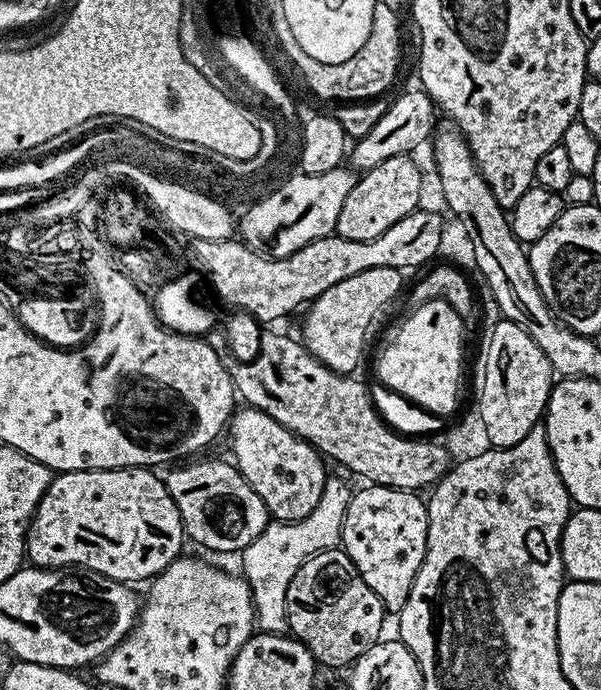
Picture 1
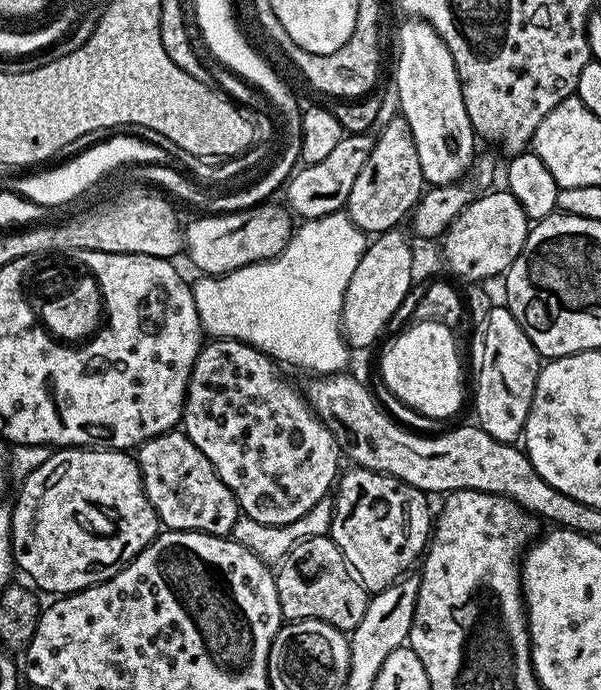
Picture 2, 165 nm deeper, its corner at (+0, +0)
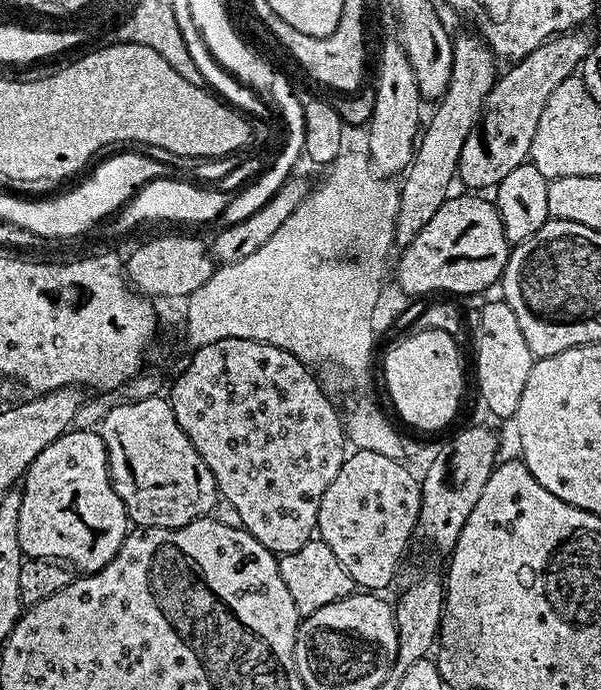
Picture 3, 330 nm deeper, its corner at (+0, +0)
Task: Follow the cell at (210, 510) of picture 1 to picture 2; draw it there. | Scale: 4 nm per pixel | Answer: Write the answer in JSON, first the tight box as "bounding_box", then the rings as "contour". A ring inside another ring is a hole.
{"bounding_box":[134,431,242,536],"contour":[[[183,431],[163,432],[161,436],[150,438],[140,445],[134,459],[140,466],[146,498],[154,506],[156,516],[165,529],[174,532],[205,532],[211,536],[228,536],[231,533],[234,522],[242,515],[240,503],[236,501],[226,482],[218,478],[206,454],[202,454],[202,450],[198,450],[198,446],[194,446],[194,442],[190,442],[190,438]]]}

